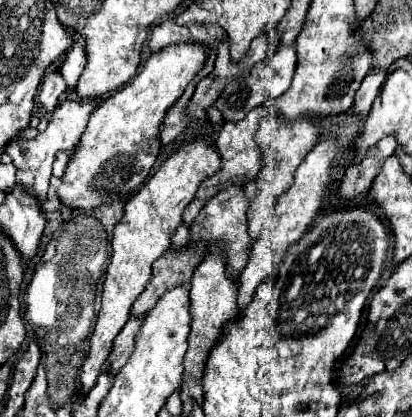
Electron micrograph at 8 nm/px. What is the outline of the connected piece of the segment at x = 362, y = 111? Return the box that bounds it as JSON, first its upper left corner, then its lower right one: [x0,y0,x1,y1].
[355,68,387,116]

